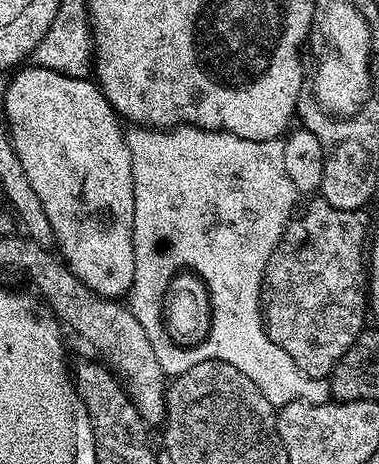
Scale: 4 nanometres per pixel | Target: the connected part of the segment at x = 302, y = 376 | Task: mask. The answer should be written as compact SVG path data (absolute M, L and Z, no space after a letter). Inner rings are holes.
M176 125L173 129L131 127L126 130L125 136L133 159L133 283L125 301L131 310L131 314L135 316L137 323L141 323L142 330L149 337L149 343L153 345L153 355L157 355L157 363L161 363L161 371L168 378L174 379L180 377L185 371L189 371L189 367L197 367L197 363L202 361L224 361L233 367L237 367L237 371L241 371L241 375L245 375L245 379L253 382L261 391L261 395L265 395L265 399L269 399L269 403L273 406L282 407L289 404L290 401L304 401L310 405L324 405L325 402L332 400L330 380L327 377L311 377L305 371L301 371L301 367L297 367L297 363L293 363L289 354L281 347L277 347L277 343L273 343L273 339L269 339L267 329L263 325L261 294L265 267L269 263L273 251L283 240L283 233L289 228L289 222L296 212L295 200L297 200L297 194L292 181L289 180L289 174L285 172L283 141L279 139L273 141L241 139L232 133L224 133L218 129L199 129L196 125ZM184 271L190 271L198 276L206 285L208 295L211 298L211 329L199 345L191 348L178 346L166 334L163 317L161 316L164 312L164 297L170 281L174 279L176 274Z

